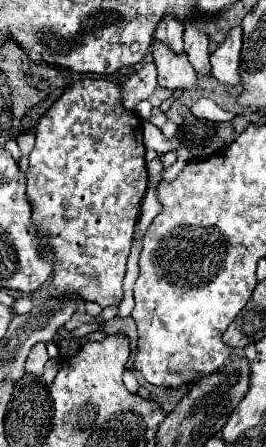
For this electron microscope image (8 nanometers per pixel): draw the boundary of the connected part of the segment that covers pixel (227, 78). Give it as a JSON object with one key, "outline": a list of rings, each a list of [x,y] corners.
{"outline":[[[235,28],[227,34],[225,42],[211,54],[211,74],[223,86],[239,86],[239,50],[241,50],[241,28]]]}

